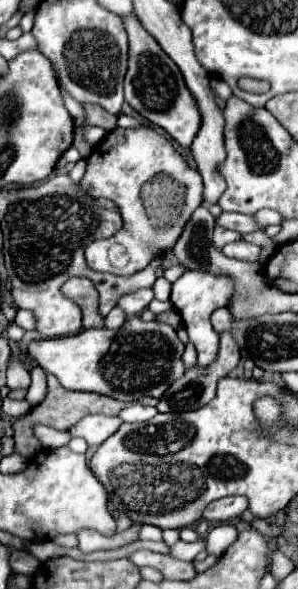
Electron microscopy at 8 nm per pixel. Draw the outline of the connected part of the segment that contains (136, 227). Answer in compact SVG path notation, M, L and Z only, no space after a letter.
M115 128L107 134L103 142L99 142L91 156L87 158L89 166L81 180L81 188L93 198L109 198L113 200L123 216L123 230L121 234L113 234L109 240L95 240L85 250L85 260L93 270L109 272L117 276L131 276L137 270L143 270L155 252L169 250L177 238L181 236L183 226L189 222L191 214L203 202L203 182L197 168L191 168L183 156L173 148L173 144L157 134L153 128Z

